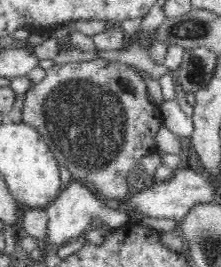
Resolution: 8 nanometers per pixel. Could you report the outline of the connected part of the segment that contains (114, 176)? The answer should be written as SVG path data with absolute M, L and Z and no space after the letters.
M95 59L92 61L72 61L65 64L55 63L50 69L46 70L45 77L33 85L24 95L23 108L22 108L22 122L36 128L36 131L43 137L45 144L53 153L53 157L57 160L58 164L65 167L74 180L85 181L93 183L93 187L97 189L104 197L111 200L123 199L128 192L127 176L131 169L134 169L140 164L140 159L153 152L156 152L156 134L161 126L161 118L159 107L149 101L147 97L147 85L143 77L135 72L131 66L127 64L111 63L102 59Z

